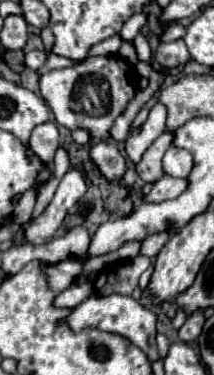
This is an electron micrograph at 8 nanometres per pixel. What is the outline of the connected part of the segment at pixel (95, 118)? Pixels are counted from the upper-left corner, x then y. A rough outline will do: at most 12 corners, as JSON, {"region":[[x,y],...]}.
{"region":[[119,55],[41,75],[55,121],[107,139],[135,87]]}

